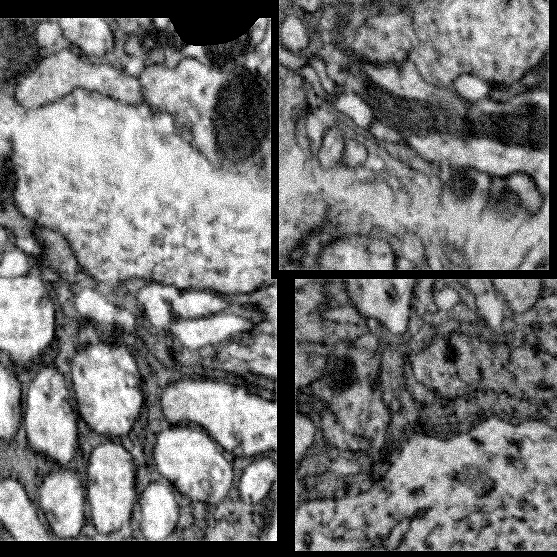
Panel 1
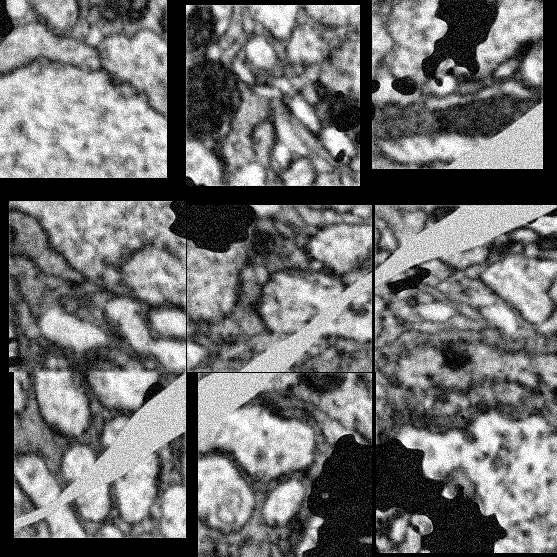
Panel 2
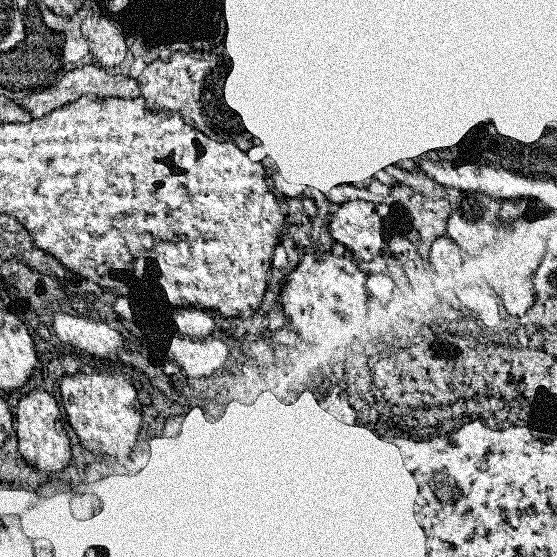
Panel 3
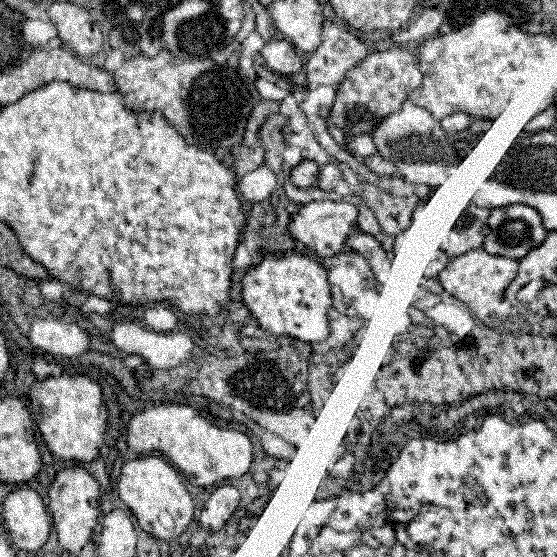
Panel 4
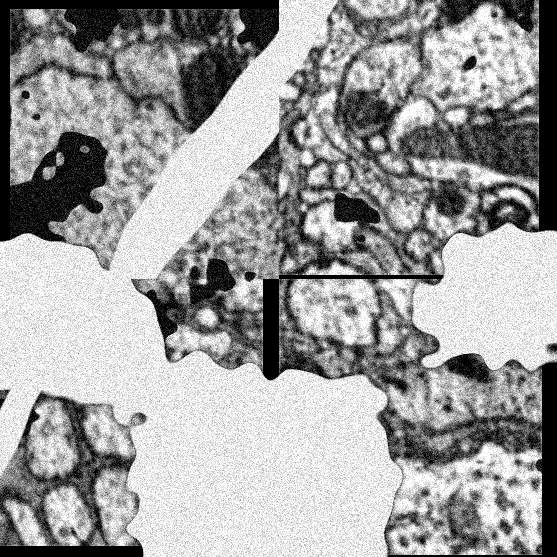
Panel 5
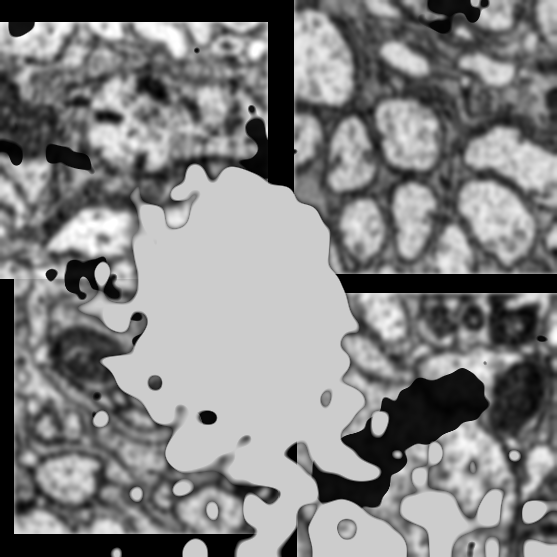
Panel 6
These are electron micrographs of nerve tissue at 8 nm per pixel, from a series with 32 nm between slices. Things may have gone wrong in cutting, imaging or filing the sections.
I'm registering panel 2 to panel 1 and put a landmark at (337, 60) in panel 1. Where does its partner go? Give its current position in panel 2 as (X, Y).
(310, 87)

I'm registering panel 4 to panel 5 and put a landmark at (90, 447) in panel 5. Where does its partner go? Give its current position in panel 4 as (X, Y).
(49, 454)

